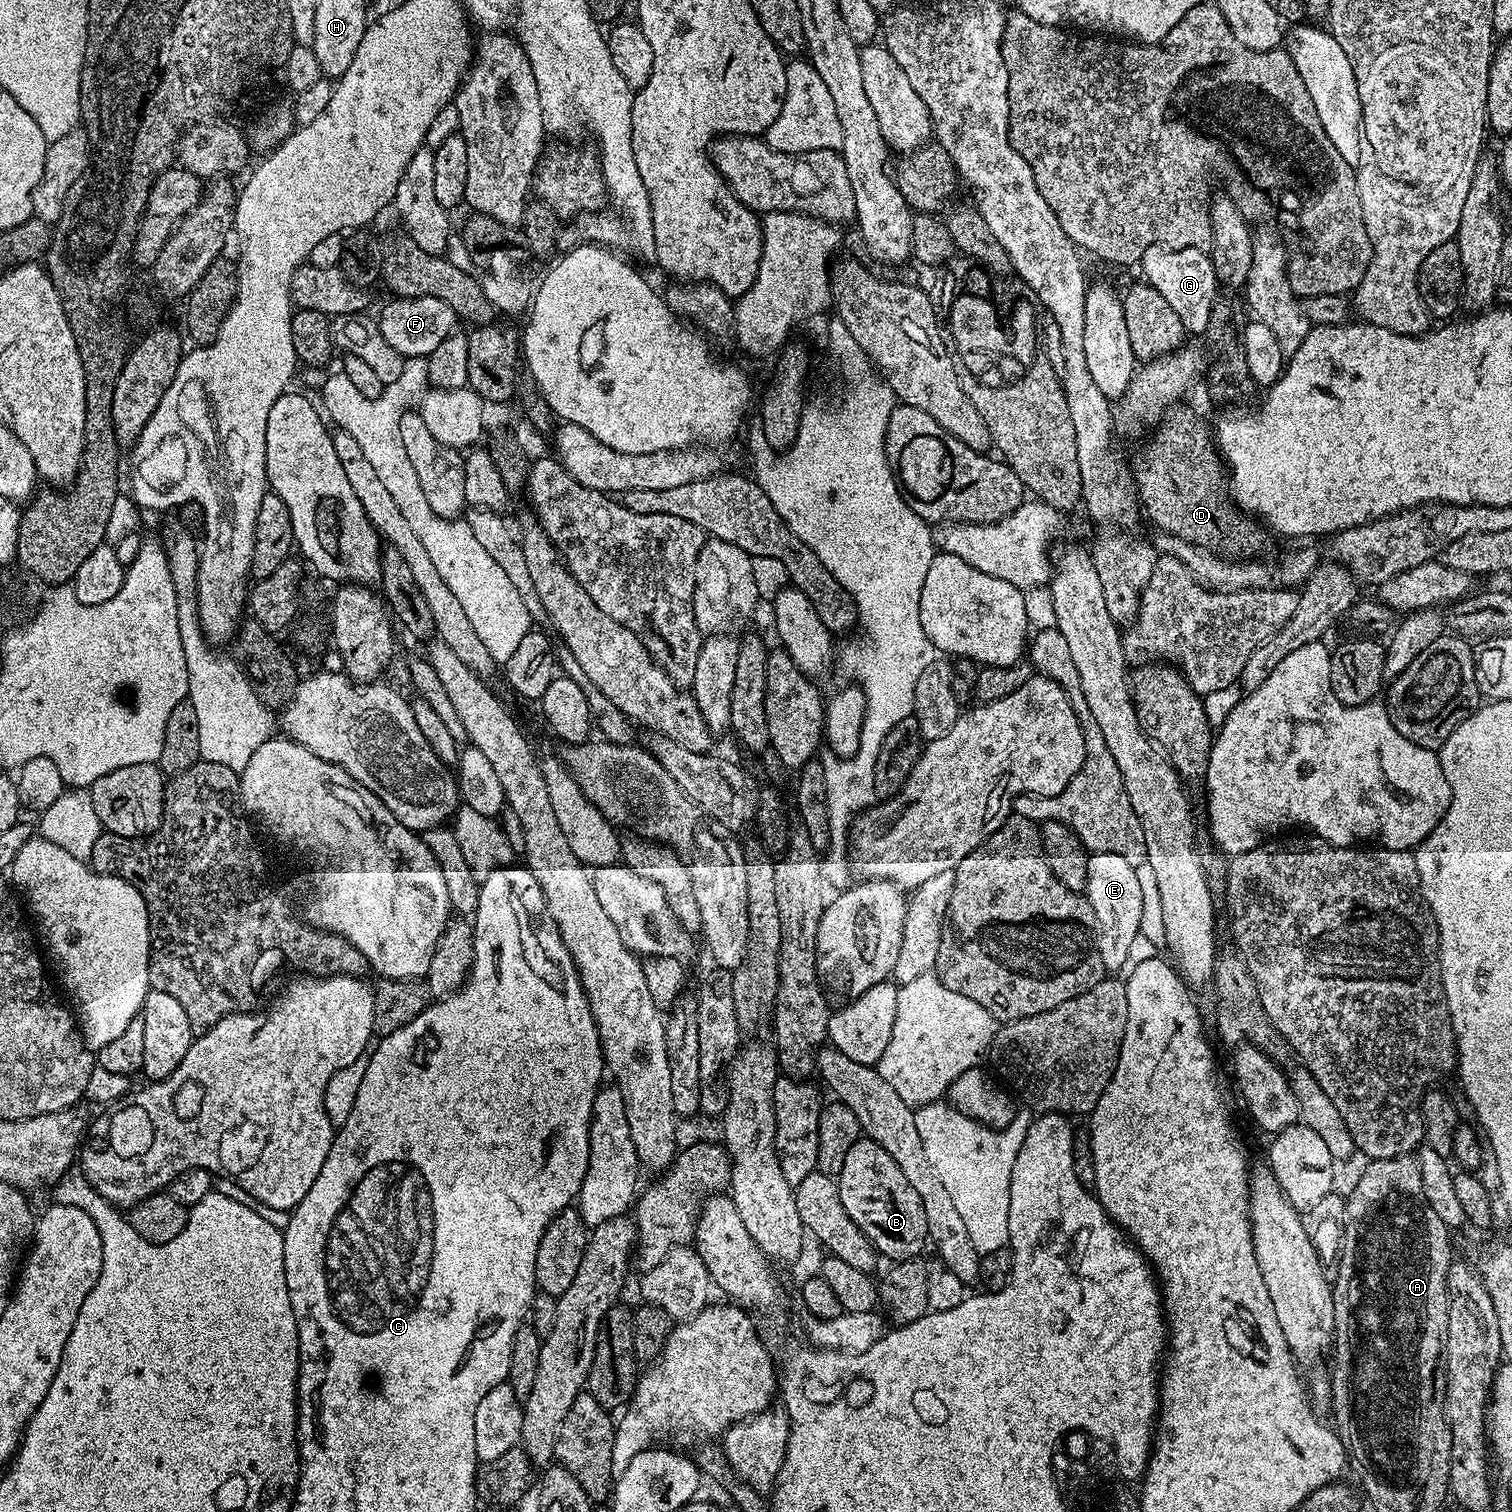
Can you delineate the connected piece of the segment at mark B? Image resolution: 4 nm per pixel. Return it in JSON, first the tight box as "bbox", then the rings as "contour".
{"bbox":[838,1138,929,1262],"contour":[[[862,1138],[850,1146],[838,1183],[846,1214],[850,1214],[854,1226],[870,1238],[881,1257],[889,1256],[889,1261],[899,1262],[917,1259],[923,1253],[920,1251],[929,1243],[929,1238],[922,1198],[918,1198],[918,1190],[906,1182],[906,1174],[898,1170],[898,1162],[894,1162],[878,1142]]]}

